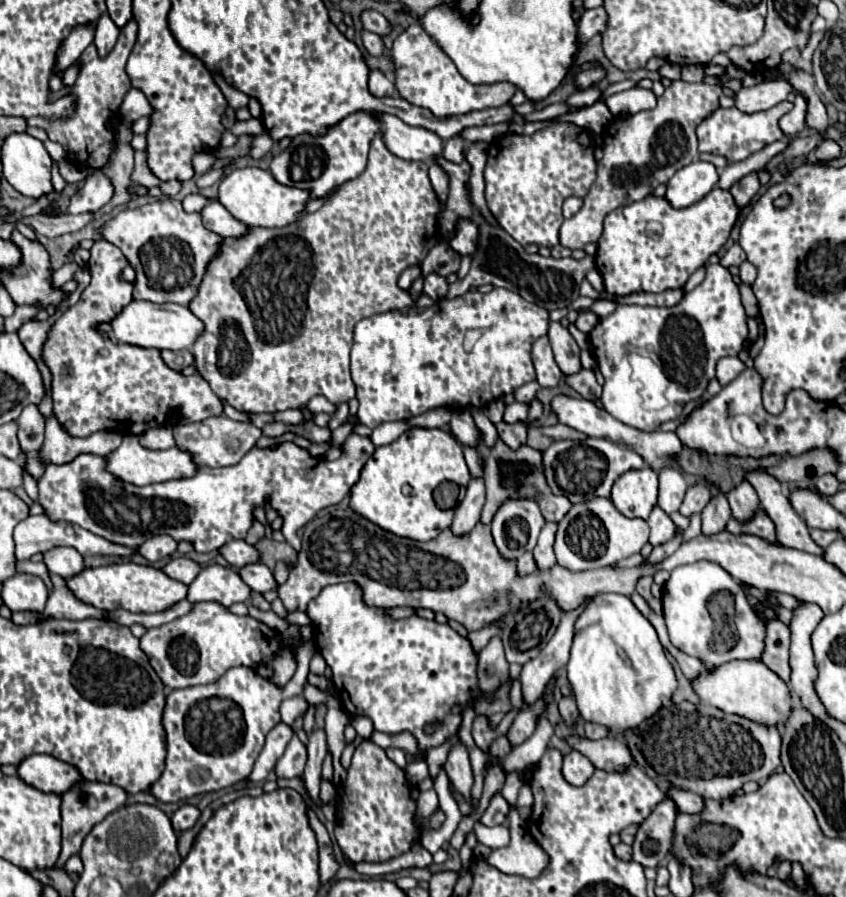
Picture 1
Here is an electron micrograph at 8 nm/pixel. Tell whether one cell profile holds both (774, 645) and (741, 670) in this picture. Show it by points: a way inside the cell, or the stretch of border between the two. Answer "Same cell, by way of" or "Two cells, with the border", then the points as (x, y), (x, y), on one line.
Two cells, with the border (760, 660), (768, 669), (771, 669), (778, 677), (781, 677), (782, 681), (789, 684)

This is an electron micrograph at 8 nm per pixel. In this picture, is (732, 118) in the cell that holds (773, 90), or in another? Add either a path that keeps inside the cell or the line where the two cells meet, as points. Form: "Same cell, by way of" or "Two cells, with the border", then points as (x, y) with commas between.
Two cells, with the border (735, 106), (742, 113), (752, 114), (772, 109), (778, 103), (786, 100)

